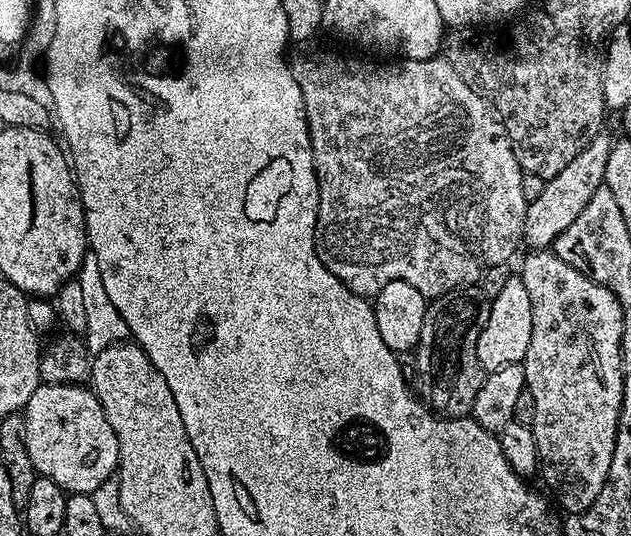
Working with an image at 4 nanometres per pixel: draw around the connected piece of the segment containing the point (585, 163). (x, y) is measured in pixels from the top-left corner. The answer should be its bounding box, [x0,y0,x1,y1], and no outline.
[522,133,612,248]

